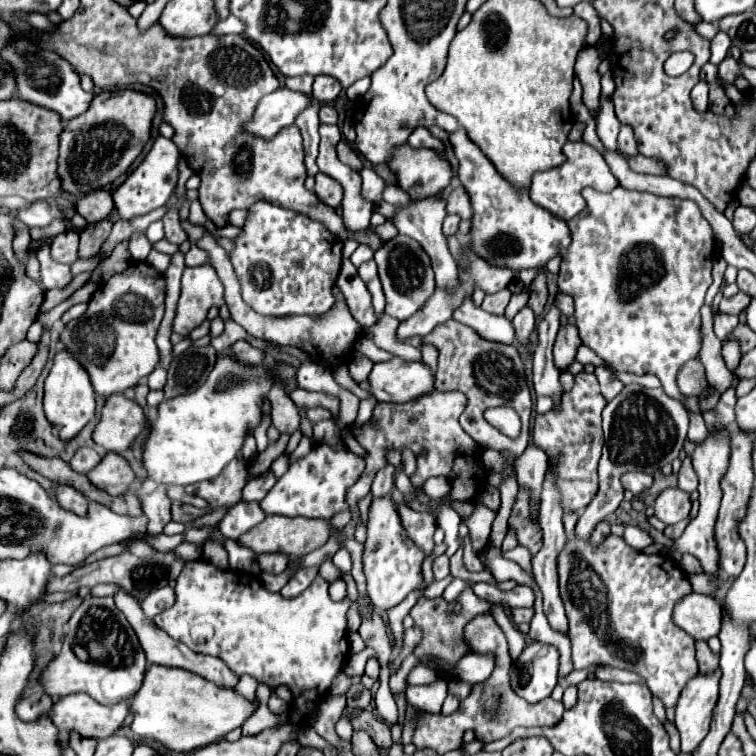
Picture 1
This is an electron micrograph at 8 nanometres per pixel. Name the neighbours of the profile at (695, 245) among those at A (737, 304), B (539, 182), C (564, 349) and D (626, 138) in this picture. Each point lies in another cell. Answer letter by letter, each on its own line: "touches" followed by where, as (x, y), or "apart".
A: apart
B: touches (584, 199)
C: touches (578, 333)
D: apart

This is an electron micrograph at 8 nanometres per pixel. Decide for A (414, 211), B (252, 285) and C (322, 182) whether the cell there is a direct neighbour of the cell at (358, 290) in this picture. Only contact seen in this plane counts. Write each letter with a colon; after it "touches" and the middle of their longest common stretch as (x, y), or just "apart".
A: apart
B: touches (339, 271)
C: apart

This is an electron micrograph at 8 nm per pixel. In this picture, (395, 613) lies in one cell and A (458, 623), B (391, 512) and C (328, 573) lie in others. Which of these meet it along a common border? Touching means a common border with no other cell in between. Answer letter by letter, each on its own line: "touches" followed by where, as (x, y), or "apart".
A: touches (414, 603)
B: touches (401, 600)
C: apart

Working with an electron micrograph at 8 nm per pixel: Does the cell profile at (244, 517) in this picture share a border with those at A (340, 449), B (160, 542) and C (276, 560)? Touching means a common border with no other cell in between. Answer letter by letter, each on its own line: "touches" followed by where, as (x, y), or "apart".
A: touches (262, 508)
B: apart
C: apart

